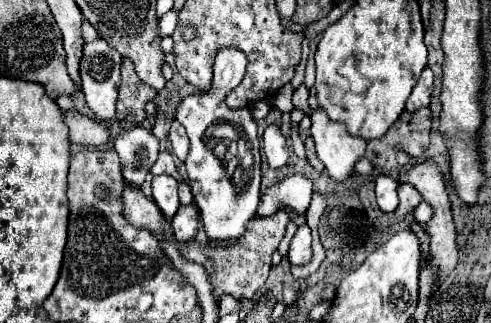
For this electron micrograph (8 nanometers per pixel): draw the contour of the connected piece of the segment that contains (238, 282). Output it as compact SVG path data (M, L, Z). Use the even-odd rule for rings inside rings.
M276 211L276 215L252 219L246 227L246 233L238 241L234 241L234 245L198 245L196 241L190 241L190 243L180 243L180 249L188 261L200 263L206 269L214 285L216 299L220 299L222 293L230 293L236 299L246 299L254 297L254 293L264 285L270 271L272 253L278 249L278 243L284 237L286 223L288 223L288 213Z

